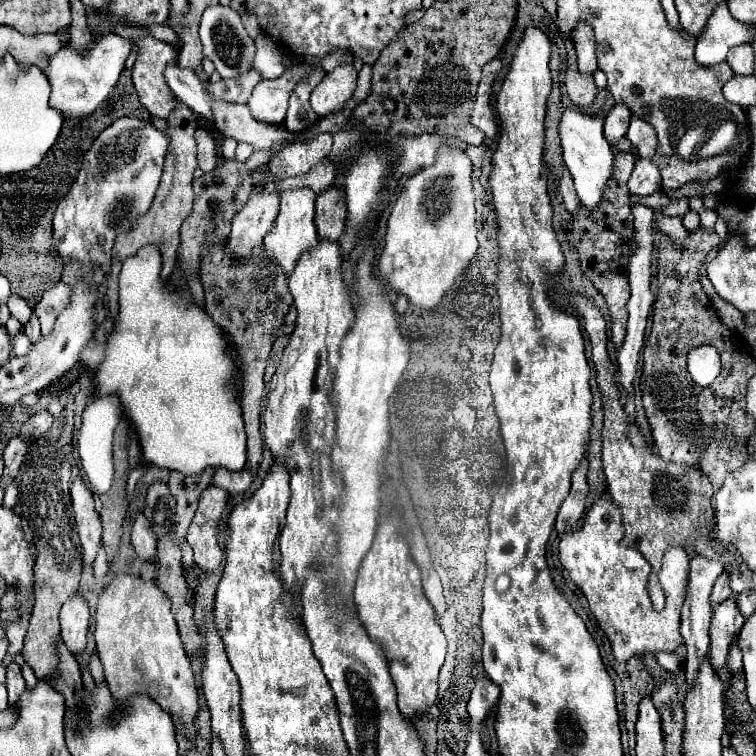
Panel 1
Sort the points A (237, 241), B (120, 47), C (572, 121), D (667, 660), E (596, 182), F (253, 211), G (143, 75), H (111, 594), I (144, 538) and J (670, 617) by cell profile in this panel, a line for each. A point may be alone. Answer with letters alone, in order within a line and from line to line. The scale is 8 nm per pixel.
A F
B
C E
D
G
H
I
J

